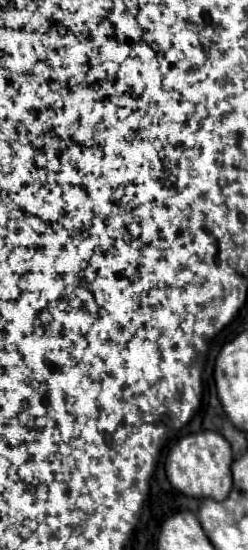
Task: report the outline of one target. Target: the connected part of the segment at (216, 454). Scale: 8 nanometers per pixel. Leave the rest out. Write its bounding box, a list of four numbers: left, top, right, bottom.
[166,431,232,501]

